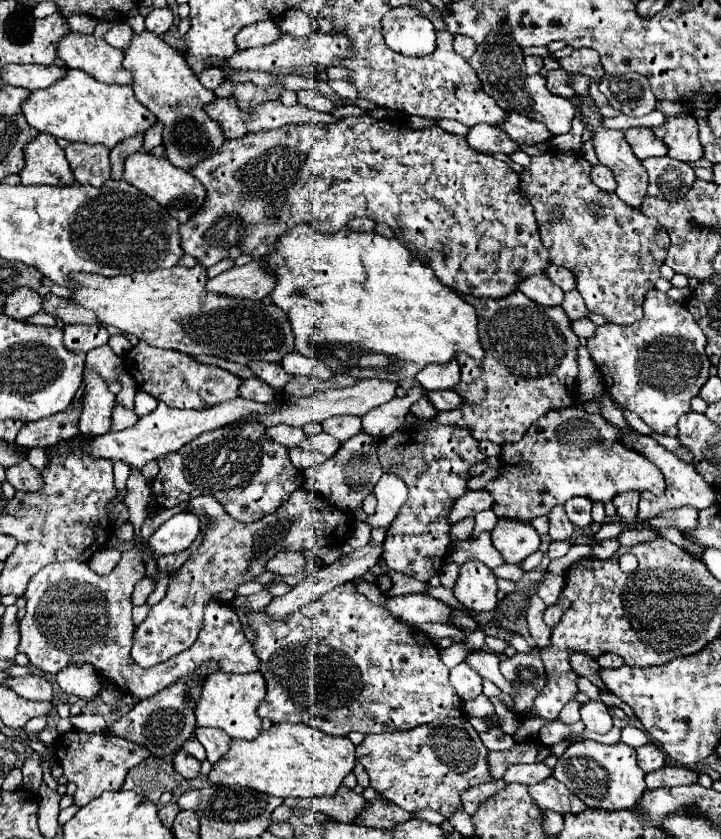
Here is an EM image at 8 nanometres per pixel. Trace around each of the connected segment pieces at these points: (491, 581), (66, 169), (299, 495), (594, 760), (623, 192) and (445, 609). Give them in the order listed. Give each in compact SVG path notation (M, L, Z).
M470 559L460 567L452 591L454 597L474 613L492 611L498 605L496 575L476 559Z
M38 133L36 139L32 139L30 143L24 145L24 169L20 171L22 183L24 185L72 185L74 183L74 175L70 171L70 165L64 157L62 147L56 143L56 139L52 139L52 135L44 135Z
M304 487L296 489L292 493L292 499L288 499L280 509L276 509L274 513L270 513L268 517L264 517L264 519L260 519L256 523L240 523L240 521L232 519L214 497L206 497L206 495L190 499L186 511L194 513L198 519L206 517L206 521L200 527L202 529L202 543L188 557L188 561L178 571L172 573L172 579L170 579L168 589L166 589L166 597L160 603L156 603L154 607L150 607L148 617L134 631L134 643L132 643L130 655L144 669L154 667L158 663L164 663L170 657L174 657L174 655L182 653L184 649L188 649L196 641L198 631L202 627L204 607L208 603L216 601L216 595L220 595L222 591L226 591L226 589L236 591L238 585L254 581L258 575L262 575L266 571L268 559L274 557L278 551L304 551L306 549L306 551L318 553L324 547L338 547L338 545L342 545L346 541L346 537L350 533L350 527L354 523L350 513L330 505L326 499L322 499L320 495L316 495L314 491L308 491Z
M596 741L570 743L564 755L558 757L558 763L552 771L552 777L564 783L574 795L578 795L592 809L628 809L634 807L644 789L644 771L636 763L636 751L624 743L600 745Z
M572 75L572 87L574 87L574 91L580 95L580 99L582 99L584 121L586 121L586 125L594 131L592 143L594 143L594 147L596 147L598 159L600 159L602 165L606 165L606 167L612 169L612 173L614 173L614 177L616 177L616 183L618 183L616 195L618 195L624 203L628 203L628 205L632 205L632 207L640 207L642 199L646 197L646 187L648 187L648 179L646 179L646 175L644 175L644 167L642 167L642 163L636 159L636 155L632 155L632 149L628 147L628 143L624 143L624 133L622 133L622 131L604 129L604 127L602 127L602 123L600 123L600 117L602 117L602 115L600 115L598 107L594 105L594 101L592 101L592 99L588 97L588 93L586 93L590 81L592 81L592 79L580 79L580 75Z
M388 595L384 605L396 619L410 623L414 627L420 627L422 623L450 623L452 607L444 605L442 601L434 599L432 595L400 595L392 597Z

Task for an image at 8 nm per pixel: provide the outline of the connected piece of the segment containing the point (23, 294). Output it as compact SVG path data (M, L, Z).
M16 287L8 297L6 297L6 315L16 319L16 321L24 321L28 317L32 317L34 313L40 311L40 295L38 291L30 289L30 287Z

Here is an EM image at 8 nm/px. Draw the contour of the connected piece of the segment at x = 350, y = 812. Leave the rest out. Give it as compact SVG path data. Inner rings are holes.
M344 785L338 787L336 795L332 795L332 797L312 797L312 799L304 801L304 805L314 807L316 811L320 811L326 817L340 821L340 823L352 823L352 819L364 809L364 803L366 803L366 799L362 795L354 793L352 789L348 789Z

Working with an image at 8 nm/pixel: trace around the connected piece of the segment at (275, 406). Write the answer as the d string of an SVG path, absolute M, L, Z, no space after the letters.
M236 397L232 401L226 403L216 403L212 407L206 409L172 409L166 403L158 403L158 407L148 413L146 417L138 419L138 423L134 427L128 427L124 431L110 431L106 435L100 435L96 439L82 439L82 441L74 441L74 445L84 445L84 449L90 455L100 455L104 459L120 459L124 463L128 463L132 469L142 469L148 461L158 459L160 455L178 451L182 445L190 443L194 437L202 435L204 431L212 431L216 427L224 427L230 423L238 423L250 415L268 415L268 413L276 413L278 409L282 409L288 401L292 399L274 399L272 403L258 403L258 401L248 401L244 397Z

